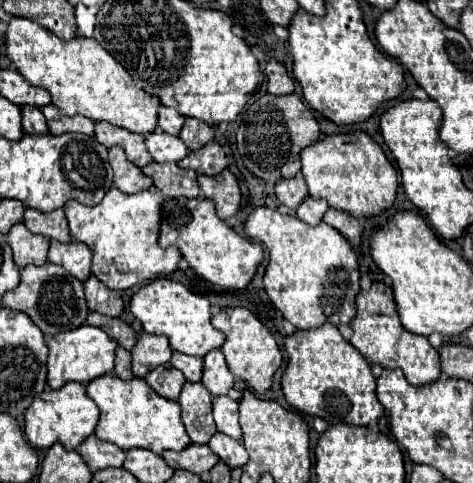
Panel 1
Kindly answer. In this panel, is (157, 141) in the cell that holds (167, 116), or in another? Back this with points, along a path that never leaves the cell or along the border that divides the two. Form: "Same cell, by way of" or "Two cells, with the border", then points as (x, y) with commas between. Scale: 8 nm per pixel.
Two cells, with the border (157, 129), (164, 131), (165, 133), (168, 133), (172, 136), (179, 136)

